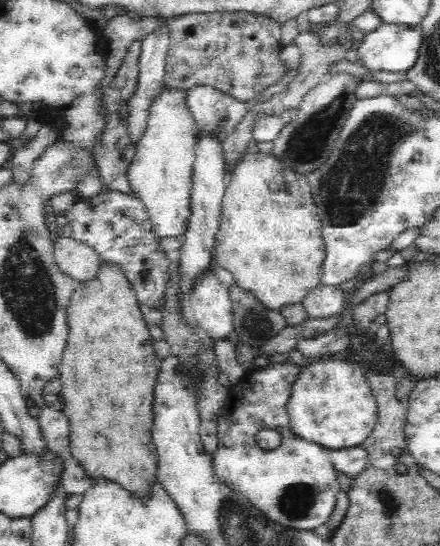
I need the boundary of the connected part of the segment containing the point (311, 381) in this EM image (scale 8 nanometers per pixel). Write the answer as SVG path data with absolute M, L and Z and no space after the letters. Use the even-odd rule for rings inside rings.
M348 354L344 356L321 356L320 358L313 358L304 367L299 366L290 386L289 398L285 403L285 410L292 431L298 437L323 445L328 449L362 445L376 425L378 411L368 375L369 371L366 371L362 360Z

